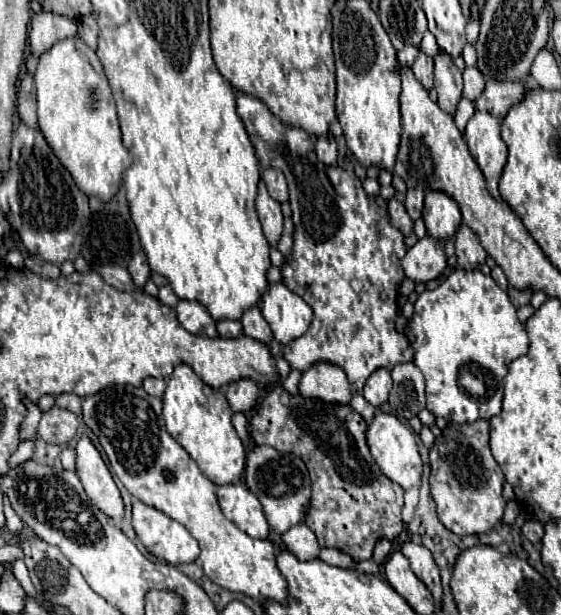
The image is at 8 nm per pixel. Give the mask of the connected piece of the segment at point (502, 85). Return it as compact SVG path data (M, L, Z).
M488 80L482 96L476 100L478 110L486 110L496 118L504 118L508 110L522 102L528 92L526 82L512 82L512 80Z

